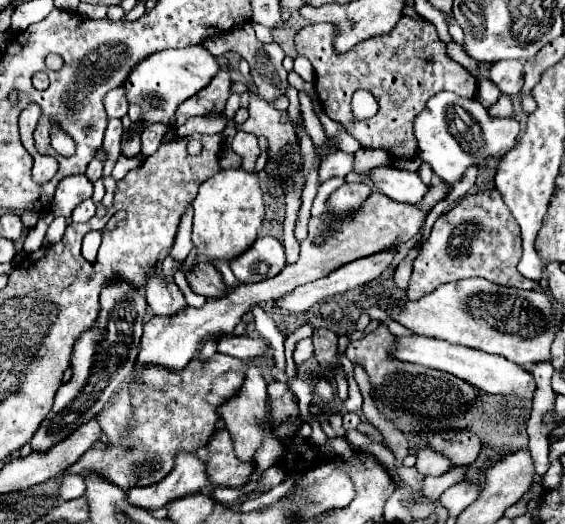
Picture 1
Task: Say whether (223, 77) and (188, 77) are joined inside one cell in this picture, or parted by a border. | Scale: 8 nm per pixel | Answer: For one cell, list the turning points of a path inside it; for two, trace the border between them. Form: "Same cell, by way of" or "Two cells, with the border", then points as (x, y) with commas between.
Two cells, with the border (175, 115), (178, 106), (181, 106), (182, 102), (194, 97), (194, 94), (205, 88), (207, 83), (210, 83), (210, 80), (221, 68)

